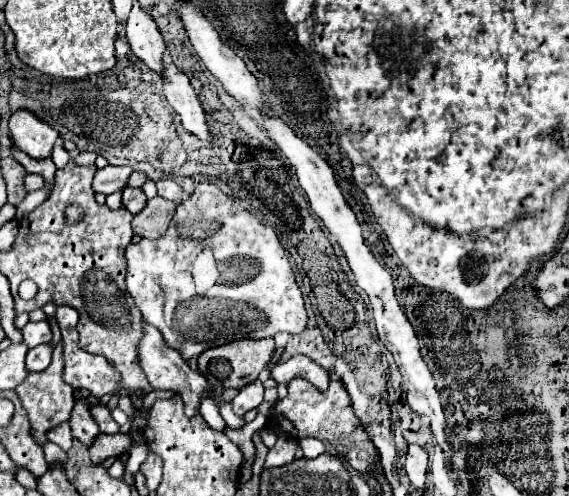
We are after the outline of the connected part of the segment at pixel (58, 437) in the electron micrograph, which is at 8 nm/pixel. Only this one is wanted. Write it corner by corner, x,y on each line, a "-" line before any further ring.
60,423
60,427
54,427
50,433
48,433
48,441
60,445
64,451
68,451
72,447
72,431
70,431
70,423

